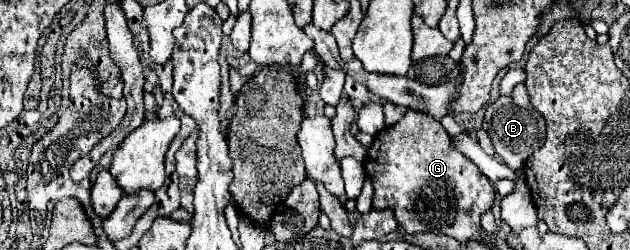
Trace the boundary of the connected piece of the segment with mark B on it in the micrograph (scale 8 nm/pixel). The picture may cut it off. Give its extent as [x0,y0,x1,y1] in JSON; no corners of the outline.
[484,84,546,170]

